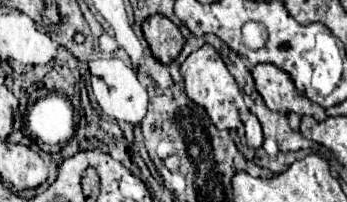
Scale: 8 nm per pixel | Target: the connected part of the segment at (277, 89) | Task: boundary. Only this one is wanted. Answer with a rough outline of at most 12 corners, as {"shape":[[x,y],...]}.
{"shape":[[256,65],[252,77],[272,111],[326,119],[324,107],[300,95],[274,65]]}

